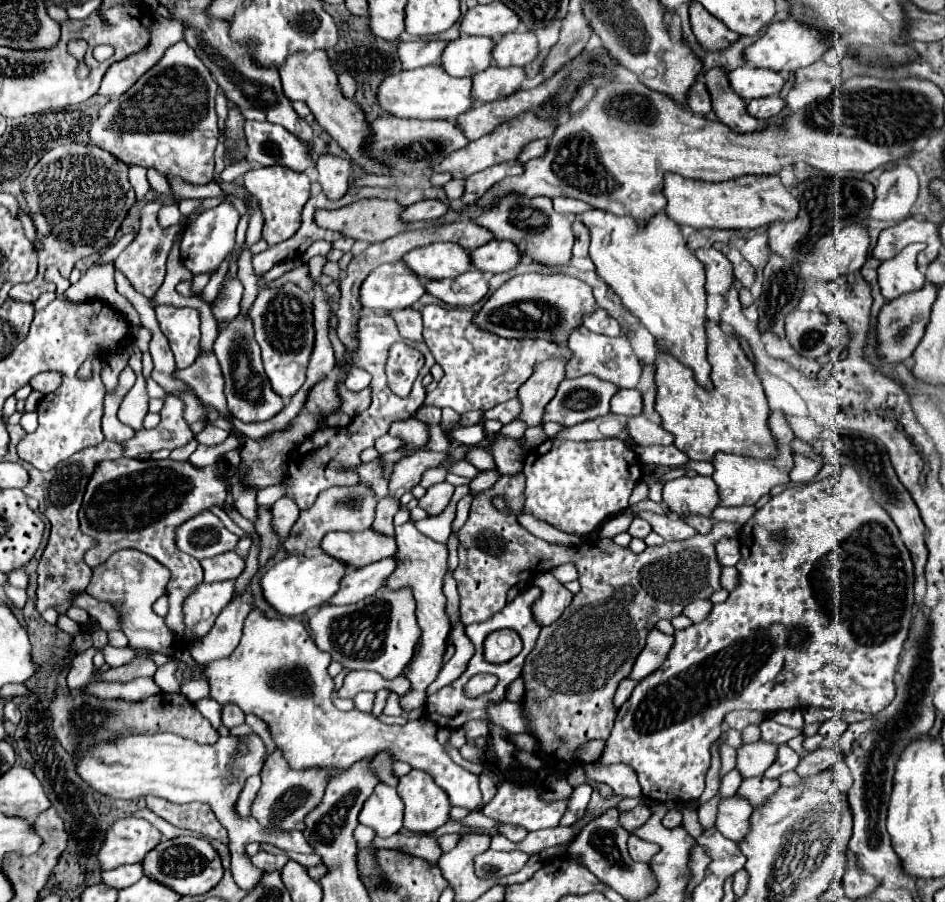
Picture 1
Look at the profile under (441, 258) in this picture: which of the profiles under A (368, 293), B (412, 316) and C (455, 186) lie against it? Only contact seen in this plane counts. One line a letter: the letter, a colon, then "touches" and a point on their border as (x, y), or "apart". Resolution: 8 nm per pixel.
A: touches (410, 269)
B: apart
C: apart

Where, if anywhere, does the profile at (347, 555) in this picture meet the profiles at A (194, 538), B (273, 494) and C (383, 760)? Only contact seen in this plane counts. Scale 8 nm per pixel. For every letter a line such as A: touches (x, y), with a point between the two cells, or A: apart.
A: apart
B: apart
C: apart

